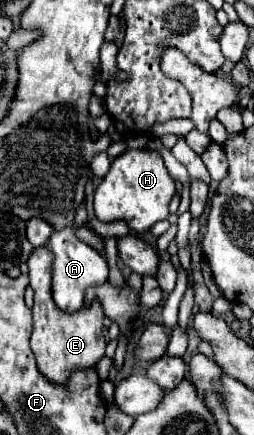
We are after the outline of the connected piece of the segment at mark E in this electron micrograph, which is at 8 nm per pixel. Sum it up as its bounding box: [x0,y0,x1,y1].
[28,245,104,383]

